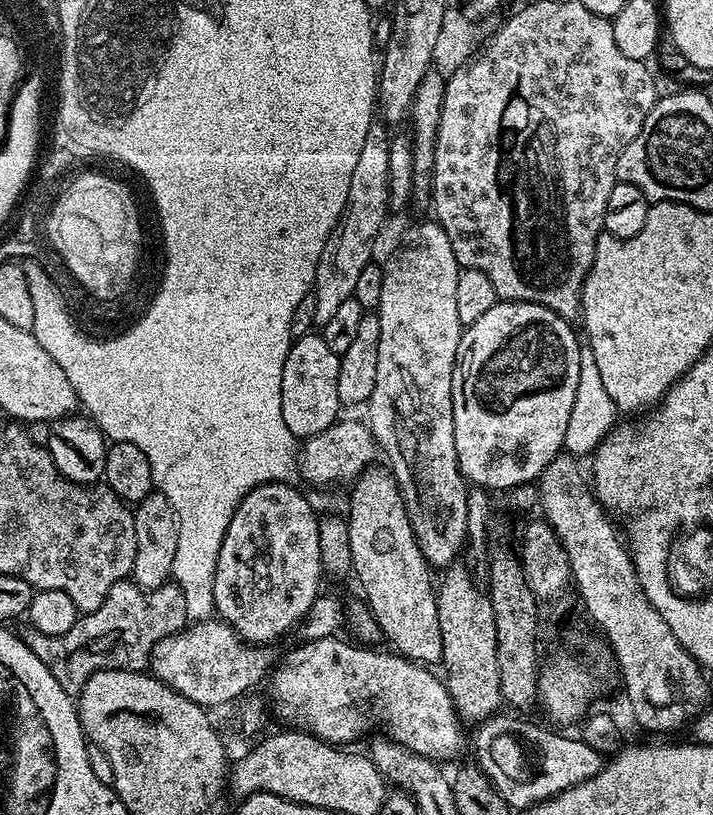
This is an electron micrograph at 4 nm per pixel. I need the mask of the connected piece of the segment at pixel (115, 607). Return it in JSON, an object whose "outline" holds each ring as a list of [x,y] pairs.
{"outline":[[[127,579],[119,580],[117,584],[110,586],[102,606],[98,606],[98,610],[77,618],[74,626],[70,626],[70,630],[66,630],[64,636],[62,634],[51,636],[28,626],[25,627],[25,632],[22,632],[22,639],[24,645],[43,662],[46,670],[50,670],[50,674],[54,674],[58,686],[62,686],[62,690],[66,690],[68,696],[76,698],[79,697],[84,683],[96,672],[101,672],[107,668],[147,669],[155,644],[161,642],[168,635],[174,635],[188,623],[186,598],[176,583],[169,582],[151,590],[141,590],[137,584],[132,583],[131,579]]]}

